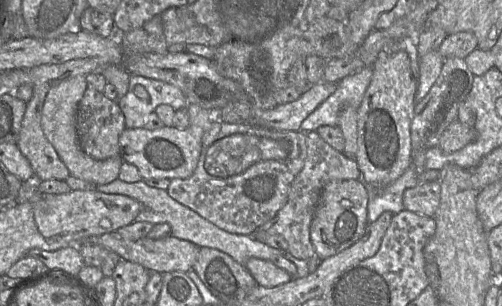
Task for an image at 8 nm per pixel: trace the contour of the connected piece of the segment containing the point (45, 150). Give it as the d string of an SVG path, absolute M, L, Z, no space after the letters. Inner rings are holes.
M32 86L32 97L26 103L16 144L30 162L36 181L66 181L70 172L41 127L41 111L49 89L48 86Z

